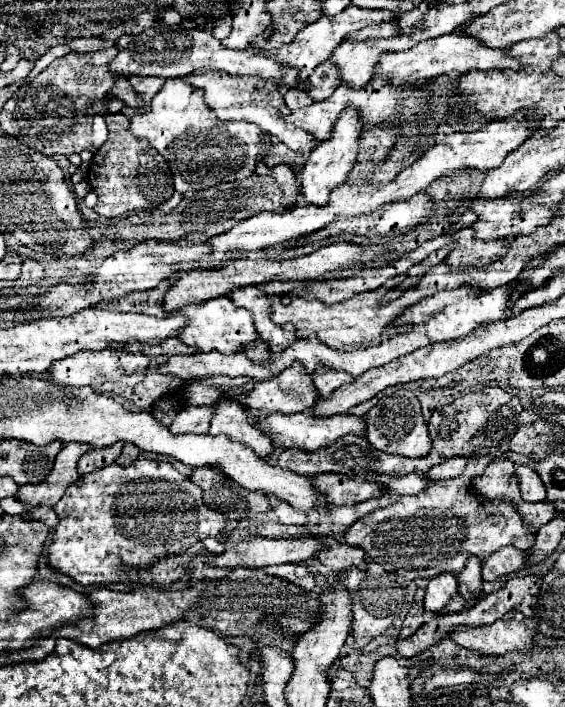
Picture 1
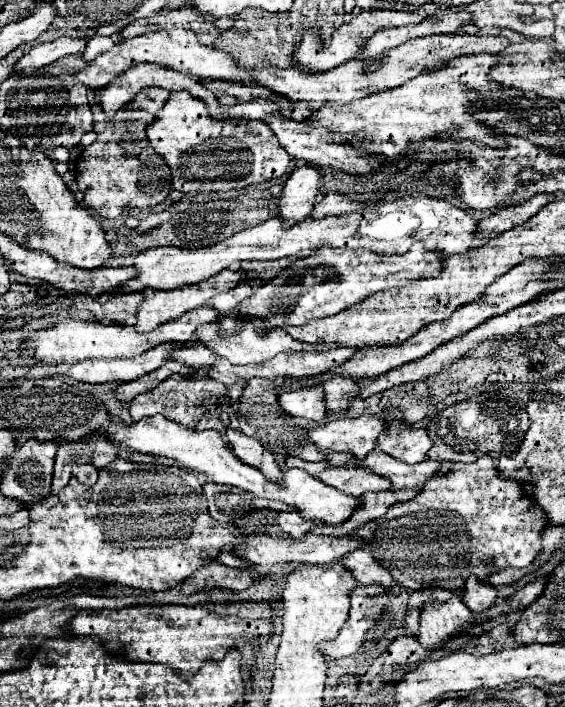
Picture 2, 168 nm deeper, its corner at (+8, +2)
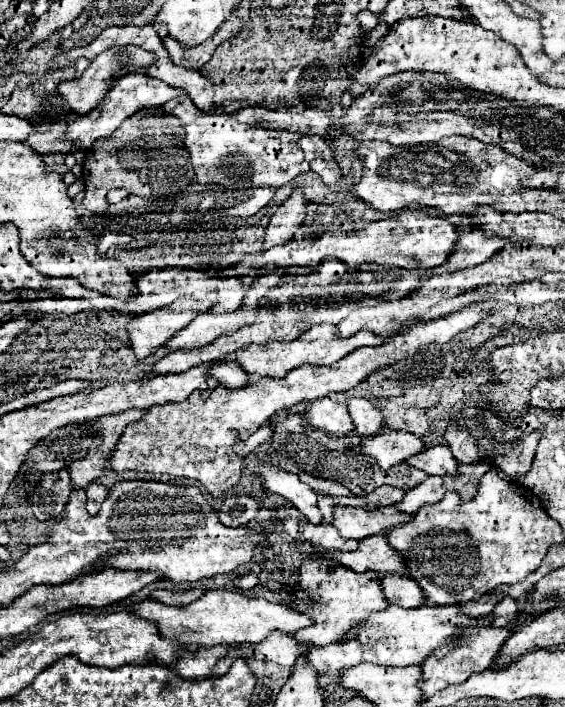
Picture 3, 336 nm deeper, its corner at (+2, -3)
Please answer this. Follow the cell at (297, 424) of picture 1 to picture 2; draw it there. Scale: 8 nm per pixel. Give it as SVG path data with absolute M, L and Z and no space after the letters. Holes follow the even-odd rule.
M327 414L323 424L307 430L307 438L319 450L333 448L337 452L349 452L357 458L363 458L377 446L377 438L383 428L383 420L369 414L359 418L333 418Z

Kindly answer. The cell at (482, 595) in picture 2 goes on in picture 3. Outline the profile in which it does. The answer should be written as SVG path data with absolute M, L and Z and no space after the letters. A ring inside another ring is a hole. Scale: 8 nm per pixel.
M505 597L501 603L497 603L497 607L493 611L493 613L497 613L497 621L493 621L493 625L495 627L507 627L507 625L511 625L515 621L515 617L519 615L519 611L521 609L519 609L517 601L511 599L511 597Z

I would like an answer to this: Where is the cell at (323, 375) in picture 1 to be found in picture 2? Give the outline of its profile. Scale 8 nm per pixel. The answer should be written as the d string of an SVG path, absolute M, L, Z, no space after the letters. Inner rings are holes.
M331 376L323 382L325 404L329 412L345 412L351 406L351 398L357 392L357 382L345 376Z

